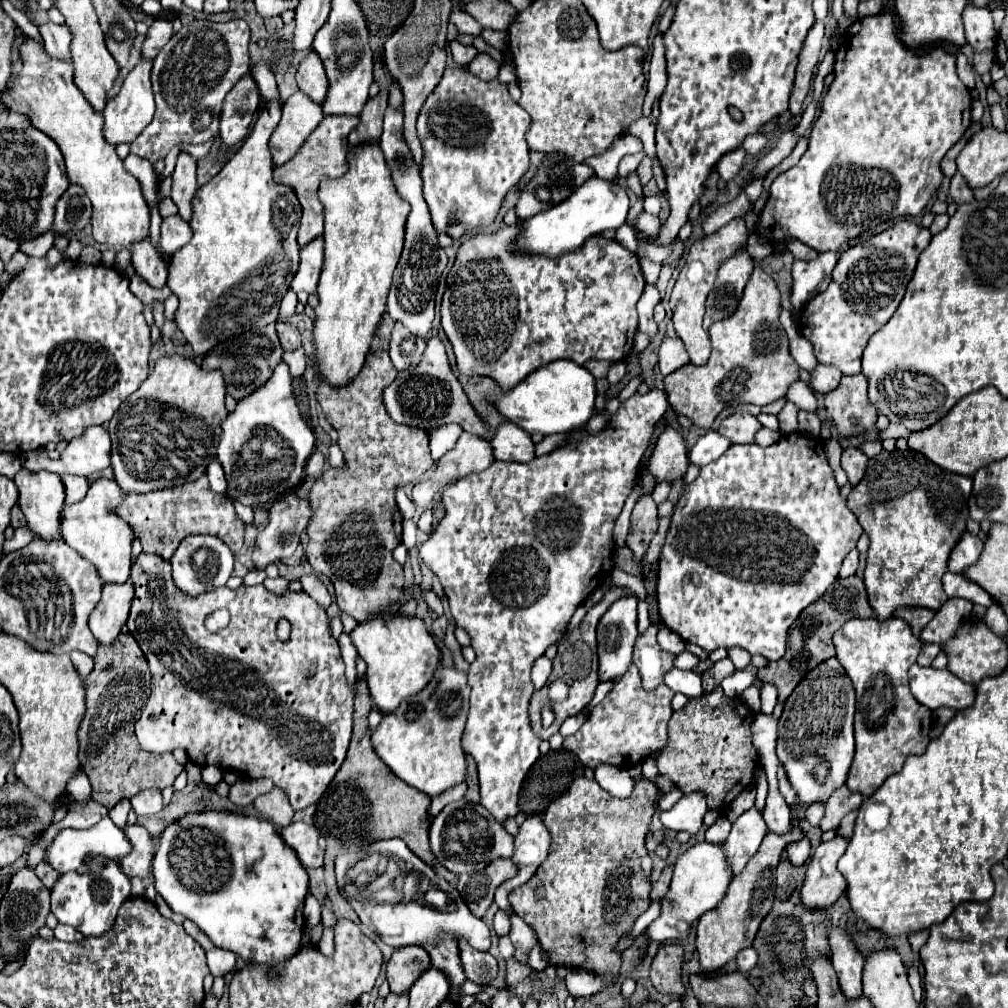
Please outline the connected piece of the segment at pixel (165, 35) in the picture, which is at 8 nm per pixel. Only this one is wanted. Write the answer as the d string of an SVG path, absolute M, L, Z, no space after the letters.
M156 19L152 25L150 25L150 31L148 31L148 37L142 45L142 57L146 59L154 59L160 49L166 45L166 41L170 41L172 37L172 21L166 21L166 19Z

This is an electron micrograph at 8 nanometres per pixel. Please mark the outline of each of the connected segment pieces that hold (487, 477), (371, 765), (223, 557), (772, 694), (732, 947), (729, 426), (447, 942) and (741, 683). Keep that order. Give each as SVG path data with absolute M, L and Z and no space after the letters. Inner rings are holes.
M652 389L646 395L634 393L610 415L608 425L598 435L578 441L576 435L584 429L578 427L570 433L568 447L536 457L532 463L496 461L482 473L458 479L444 489L442 505L446 515L420 547L422 561L440 579L456 625L470 635L470 647L476 651L476 661L468 669L472 697L462 747L478 765L480 803L500 823L518 813L520 785L540 755L540 737L530 729L528 715L530 697L534 693L530 681L532 661L542 657L544 651L562 637L576 607L604 581L614 547L614 521L636 483L638 463L666 409L668 399L662 391ZM572 537L576 537L576 541L570 547L558 549L558 539Z
M360 679L354 697L354 733L350 739L350 749L334 781L330 781L326 793L316 803L314 827L326 837L336 837L344 845L356 843L358 847L366 847L374 841L390 837L400 837L410 851L414 851L422 861L434 867L436 857L428 841L430 833L428 807L432 799L426 797L422 791L402 783L398 777L394 777L394 773L390 773L386 765L382 765L382 761L378 759L378 755L370 745L370 729L366 721L370 709L372 699L366 681Z
M190 535L186 537L178 551L172 555L170 559L172 563L172 579L176 583L176 587L188 595L188 597L198 597L202 593L208 593L212 589L224 587L226 581L232 575L232 565L234 565L234 555L228 549L226 543L222 543L216 537L210 535Z
M764 683L760 697L762 697L762 709L760 709L760 713L772 713L772 709L774 709L774 705L776 705L778 691L776 691L774 687L770 687L770 685Z
M792 827L792 831L788 835L766 833L756 855L748 861L744 871L732 879L730 889L726 891L726 899L720 901L718 909L712 909L712 913L704 913L698 919L696 951L698 951L700 967L704 973L712 973L712 971L724 967L726 963L734 961L742 949L746 949L754 943L758 927L764 921L766 913L770 913L770 905L774 903L774 871L782 857L782 849L788 843L798 841L802 837L804 837L804 833L798 827Z
M732 413L720 423L718 433L722 437L726 437L728 441L732 441L732 443L746 445L746 443L754 443L754 437L760 429L762 429L762 425L754 415L750 415L750 413Z
M452 937L442 939L438 945L424 945L430 953L432 965L436 969L442 969L442 973L446 973L450 987L460 989L466 981L466 975L462 973L462 963L458 957L458 941Z
M736 670L730 676L725 677L720 685L726 696L734 698L741 696L742 692L757 680L756 674L747 670Z

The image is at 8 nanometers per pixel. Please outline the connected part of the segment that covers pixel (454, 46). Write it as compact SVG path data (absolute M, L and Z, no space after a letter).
M456 39L450 41L450 51L452 51L454 61L456 61L460 67L466 67L466 65L476 57L476 47L466 47L466 45L458 43Z

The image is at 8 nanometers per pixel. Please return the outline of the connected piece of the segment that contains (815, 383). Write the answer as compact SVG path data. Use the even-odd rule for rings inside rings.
M818 365L814 371L812 371L812 381L810 381L810 387L818 393L828 393L832 389L838 387L840 383L840 377L842 373L834 367L828 367L828 365Z

